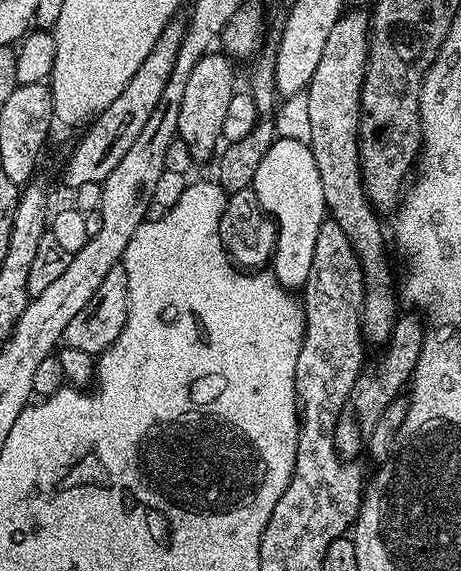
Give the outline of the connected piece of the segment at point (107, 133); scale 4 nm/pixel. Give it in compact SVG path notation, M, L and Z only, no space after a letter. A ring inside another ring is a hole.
M175 18L164 26L160 32L160 38L156 38L156 46L148 53L148 58L140 62L140 70L132 74L128 86L112 98L112 102L104 111L93 117L90 129L78 140L78 145L70 152L66 160L66 169L62 176L66 179L67 189L73 190L86 185L87 182L101 184L116 170L116 162L128 154L132 142L136 142L140 130L148 123L148 117L152 110L156 110L156 102L160 102L160 94L164 94L164 86L168 84L168 78L172 76L172 70L176 66L176 54L180 54L180 42L184 42L186 25L181 19Z

